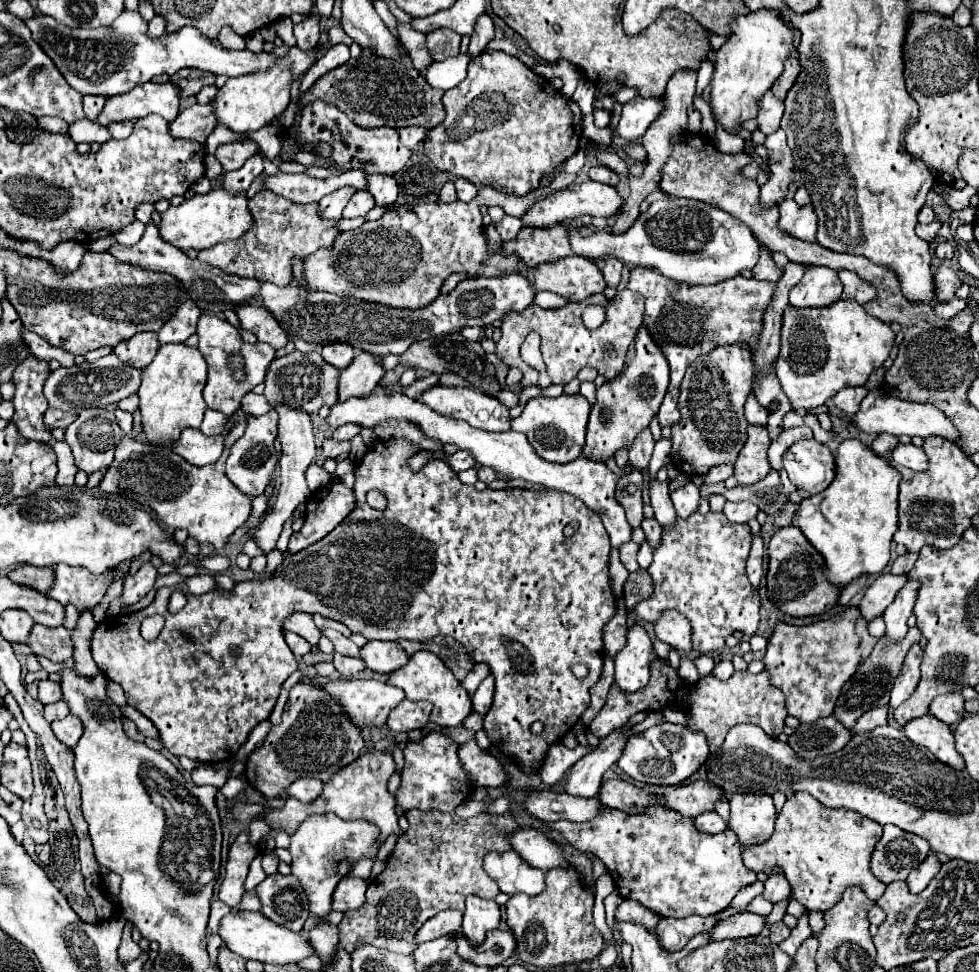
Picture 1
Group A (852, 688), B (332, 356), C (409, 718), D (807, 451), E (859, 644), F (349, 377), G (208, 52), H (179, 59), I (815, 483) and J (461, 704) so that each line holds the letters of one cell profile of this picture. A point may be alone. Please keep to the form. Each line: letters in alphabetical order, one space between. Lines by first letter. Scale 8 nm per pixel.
A
B
C
D I
E
F
G H
J

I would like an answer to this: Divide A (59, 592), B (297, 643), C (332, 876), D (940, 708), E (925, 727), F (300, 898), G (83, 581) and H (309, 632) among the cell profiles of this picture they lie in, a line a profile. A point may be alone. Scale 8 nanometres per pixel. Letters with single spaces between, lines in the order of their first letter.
A G
B
C
D
E
F
H

